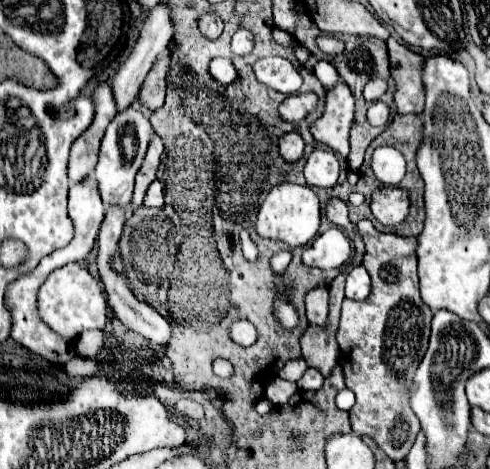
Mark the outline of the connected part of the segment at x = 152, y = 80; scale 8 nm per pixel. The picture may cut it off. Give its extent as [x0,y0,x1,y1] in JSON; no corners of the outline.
[137,58,169,112]

